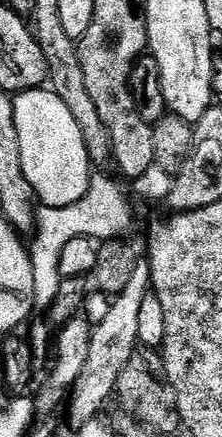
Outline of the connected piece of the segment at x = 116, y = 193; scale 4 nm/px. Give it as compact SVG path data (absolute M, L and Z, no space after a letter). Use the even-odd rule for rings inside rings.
M92 176L91 185L77 199L77 203L69 203L69 207L57 207L56 209L40 208L35 214L35 227L33 238L35 242L30 242L29 252L33 263L33 295L35 296L35 309L40 312L50 310L52 303L56 301L60 293L60 285L63 277L60 275L61 247L69 243L69 239L78 237L90 237L96 242L114 241L126 238L126 234L131 229L131 201L127 198L127 193L111 177Z

